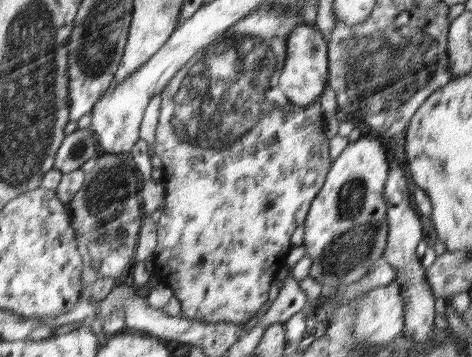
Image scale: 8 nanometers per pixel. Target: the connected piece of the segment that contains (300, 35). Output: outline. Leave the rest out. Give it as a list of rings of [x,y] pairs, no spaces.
[[[315,24],[299,25],[287,39],[287,58],[279,74],[278,86],[297,108],[310,107],[322,97],[329,82],[329,42]]]

